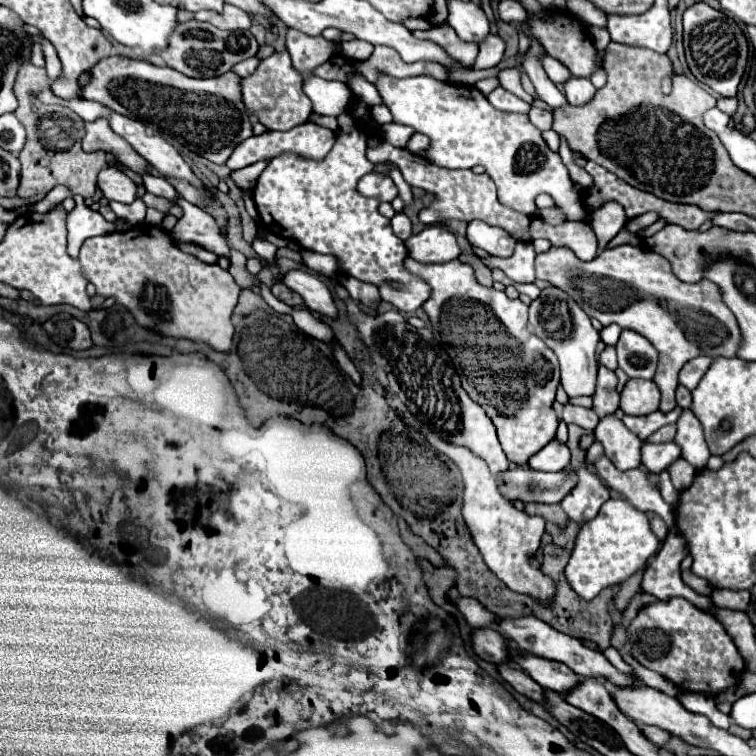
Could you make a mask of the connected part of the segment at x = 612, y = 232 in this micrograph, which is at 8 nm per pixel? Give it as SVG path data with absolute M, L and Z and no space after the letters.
M609 201L592 213L590 226L598 239L598 251L601 253L626 223L623 207L615 201Z

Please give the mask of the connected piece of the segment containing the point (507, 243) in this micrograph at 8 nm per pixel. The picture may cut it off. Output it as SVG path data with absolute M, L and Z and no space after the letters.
M471 220L467 224L467 240L471 246L483 248L491 256L501 256L501 258L511 256L517 244L517 240L507 230L489 226L481 220Z

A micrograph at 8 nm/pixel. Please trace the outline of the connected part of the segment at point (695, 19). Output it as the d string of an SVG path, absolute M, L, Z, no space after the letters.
M705 2L693 4L683 14L683 42L687 64L693 76L721 96L735 96L749 52L747 38L737 22Z

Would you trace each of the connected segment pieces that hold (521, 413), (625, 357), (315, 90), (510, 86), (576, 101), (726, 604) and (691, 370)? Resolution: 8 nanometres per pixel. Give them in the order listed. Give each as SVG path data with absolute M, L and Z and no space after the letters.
M405 258L405 268L431 286L431 296L423 304L425 314L435 324L435 336L451 356L465 392L477 402L497 428L507 460L523 466L557 432L553 410L559 384L559 362L527 326L527 304L509 300L505 292L477 282L475 272L461 260L445 264L421 264Z
M621 330L617 342L617 358L619 358L619 368L629 378L651 380L657 368L657 356L659 352L649 340L645 340L645 336L633 330Z
M317 76L303 81L303 90L318 115L339 115L349 109L353 92L343 82L329 82Z
M517 68L502 70L499 72L497 78L503 88L524 100L521 75Z
M573 78L565 82L565 98L569 100L569 104L573 106L583 106L587 102L591 102L595 96L595 86L591 84L591 80L583 80L583 78Z
M715 590L711 598L719 608L745 610L749 604L749 590Z
M699 356L699 358L689 360L679 372L679 382L683 386L687 386L689 390L693 390L699 384L699 380L703 378L703 374L707 372L711 362L713 362L713 358L709 358L709 356Z

